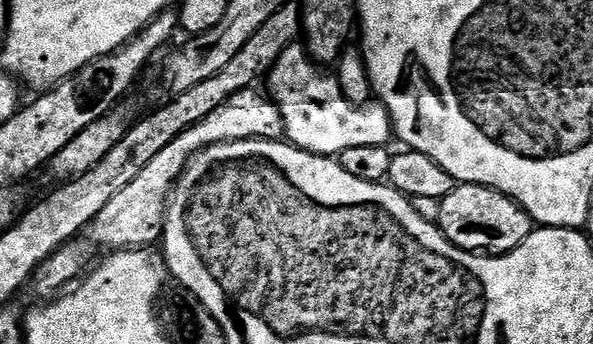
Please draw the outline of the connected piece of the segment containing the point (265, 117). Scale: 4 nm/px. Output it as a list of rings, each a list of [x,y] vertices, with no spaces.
[[[256,90],[234,93],[234,97],[222,101],[218,109],[212,110],[207,117],[202,117],[198,125],[190,125],[190,129],[178,133],[178,137],[174,137],[174,141],[170,141],[170,145],[166,145],[162,153],[156,154],[150,160],[150,165],[146,165],[146,169],[142,169],[142,173],[138,173],[138,177],[134,177],[134,181],[130,181],[126,189],[121,189],[107,203],[106,209],[102,209],[102,213],[94,217],[91,225],[84,228],[82,237],[64,244],[45,263],[40,264],[30,280],[30,287],[41,295],[41,300],[48,301],[59,296],[67,288],[64,287],[67,283],[75,284],[93,266],[92,258],[99,251],[111,253],[129,249],[148,249],[159,244],[164,233],[164,214],[170,202],[172,188],[176,186],[176,179],[184,172],[184,167],[191,161],[193,155],[202,149],[215,143],[247,139],[283,140],[282,113],[263,90],[260,90],[261,92]]]

